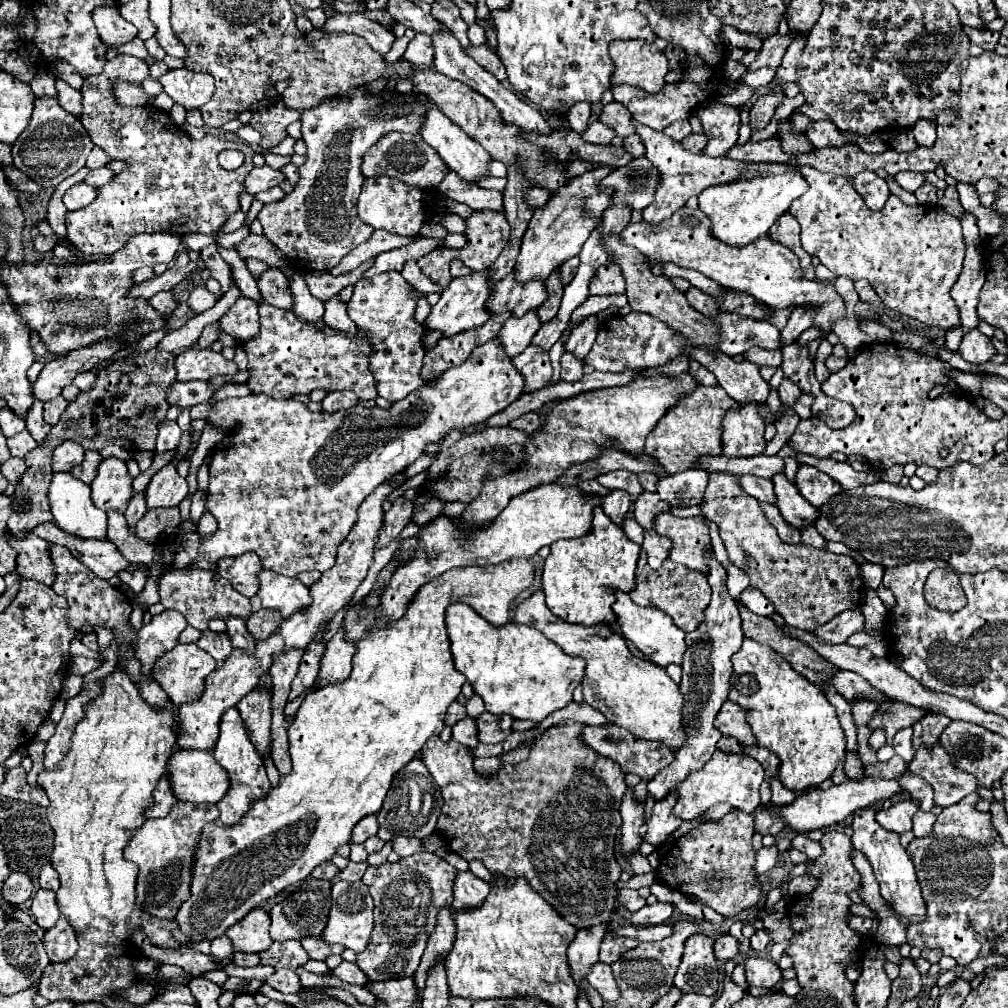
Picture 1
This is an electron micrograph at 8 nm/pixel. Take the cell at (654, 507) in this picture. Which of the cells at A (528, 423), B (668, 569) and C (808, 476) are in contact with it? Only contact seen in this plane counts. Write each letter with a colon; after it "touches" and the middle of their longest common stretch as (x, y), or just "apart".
A: apart
B: apart
C: apart

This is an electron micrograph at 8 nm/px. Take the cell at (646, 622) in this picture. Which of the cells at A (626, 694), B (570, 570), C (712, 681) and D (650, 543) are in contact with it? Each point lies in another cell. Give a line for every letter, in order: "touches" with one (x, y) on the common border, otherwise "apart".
A: touches (656, 664)
B: touches (614, 604)
C: touches (685, 649)
D: apart

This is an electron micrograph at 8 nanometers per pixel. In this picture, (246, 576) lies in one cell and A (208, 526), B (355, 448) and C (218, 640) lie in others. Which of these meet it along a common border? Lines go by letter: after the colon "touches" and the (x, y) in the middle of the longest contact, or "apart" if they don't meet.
A: apart
B: touches (241, 555)
C: apart

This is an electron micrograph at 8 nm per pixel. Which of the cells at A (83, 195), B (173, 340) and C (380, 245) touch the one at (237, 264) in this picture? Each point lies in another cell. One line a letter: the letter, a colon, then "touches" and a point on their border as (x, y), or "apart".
A: apart
B: touches (239, 289)
C: apart

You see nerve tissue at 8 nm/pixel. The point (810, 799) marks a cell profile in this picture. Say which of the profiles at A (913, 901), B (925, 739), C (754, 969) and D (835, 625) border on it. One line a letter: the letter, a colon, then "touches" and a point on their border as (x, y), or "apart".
A: touches (863, 809)
B: apart
C: apart
D: apart

